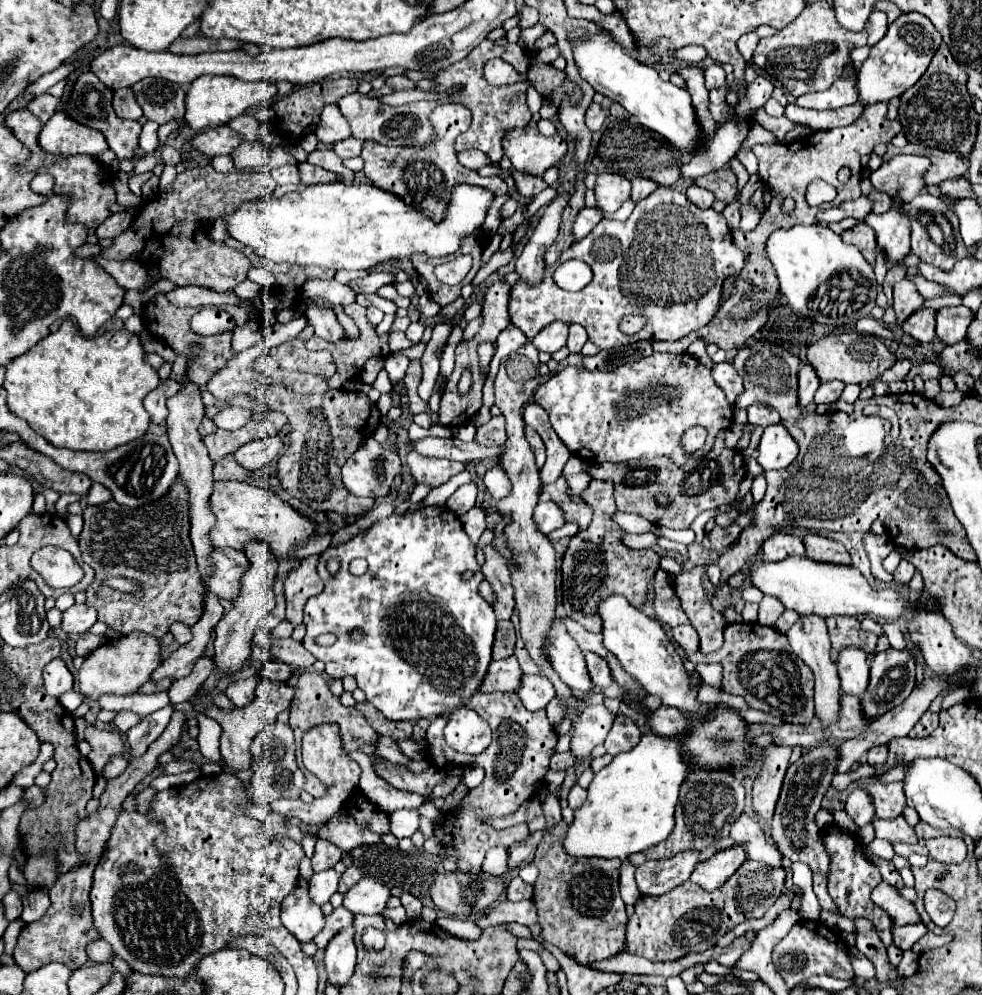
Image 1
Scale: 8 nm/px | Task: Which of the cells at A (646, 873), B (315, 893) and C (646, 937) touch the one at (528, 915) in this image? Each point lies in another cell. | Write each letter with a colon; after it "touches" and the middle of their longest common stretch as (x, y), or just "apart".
A: apart
B: apart
C: apart

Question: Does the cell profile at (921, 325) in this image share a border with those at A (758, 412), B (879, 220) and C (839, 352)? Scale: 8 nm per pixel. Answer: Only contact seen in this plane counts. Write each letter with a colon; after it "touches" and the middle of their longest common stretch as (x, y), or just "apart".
A: apart
B: apart
C: apart

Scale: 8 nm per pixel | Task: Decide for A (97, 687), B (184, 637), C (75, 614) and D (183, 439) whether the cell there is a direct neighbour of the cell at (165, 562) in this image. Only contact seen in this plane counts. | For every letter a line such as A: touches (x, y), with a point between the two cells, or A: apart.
A: touches (143, 631)
B: touches (181, 621)
C: touches (93, 608)
D: touches (190, 527)

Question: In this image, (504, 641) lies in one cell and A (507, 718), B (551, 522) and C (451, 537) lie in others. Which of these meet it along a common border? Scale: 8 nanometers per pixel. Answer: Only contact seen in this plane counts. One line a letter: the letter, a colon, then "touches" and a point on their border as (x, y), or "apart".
A: apart
B: apart
C: touches (493, 641)

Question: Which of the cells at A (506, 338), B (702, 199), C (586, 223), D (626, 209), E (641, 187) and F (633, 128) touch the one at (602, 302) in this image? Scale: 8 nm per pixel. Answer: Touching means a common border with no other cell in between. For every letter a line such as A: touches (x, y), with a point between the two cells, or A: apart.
A: touches (521, 330)
B: touches (692, 203)
C: touches (589, 232)
D: touches (621, 221)
E: touches (648, 195)
F: touches (668, 186)

